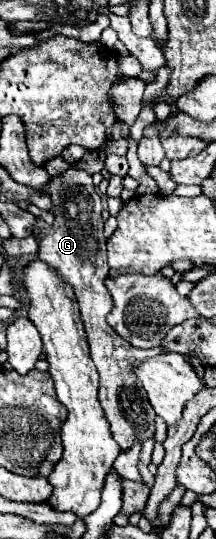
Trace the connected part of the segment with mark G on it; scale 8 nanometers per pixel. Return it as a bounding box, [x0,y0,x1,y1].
[34,169,160,451]

